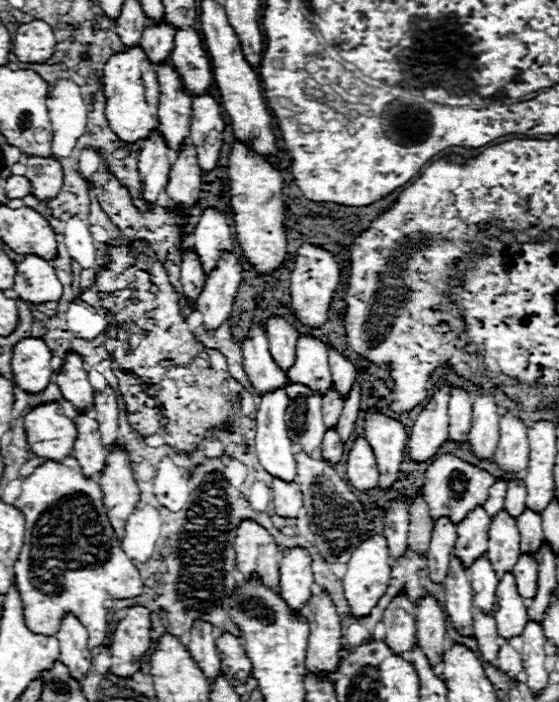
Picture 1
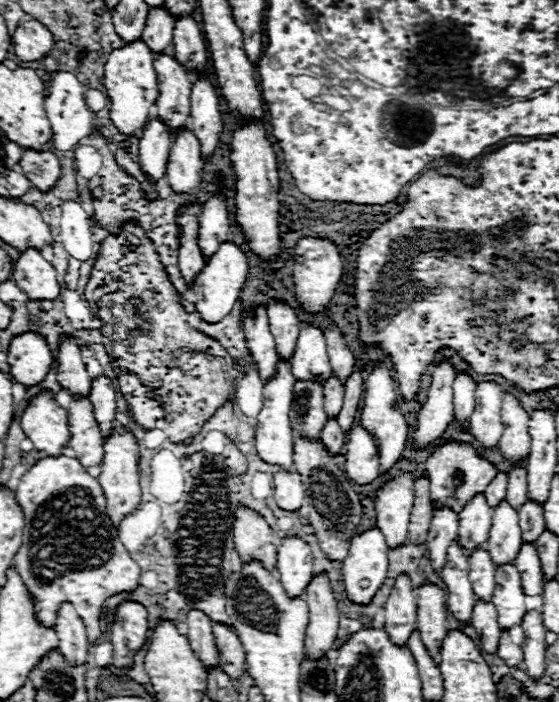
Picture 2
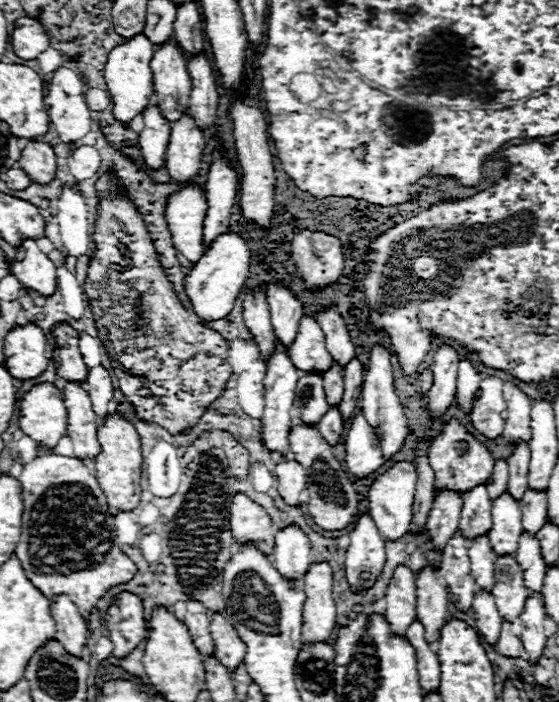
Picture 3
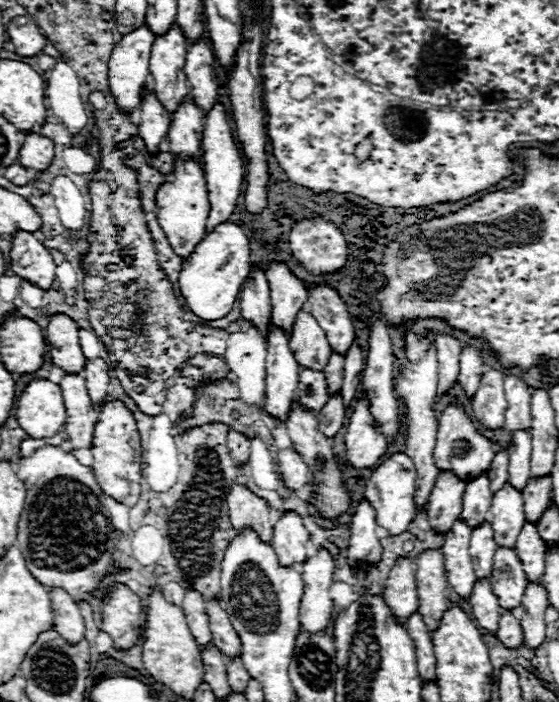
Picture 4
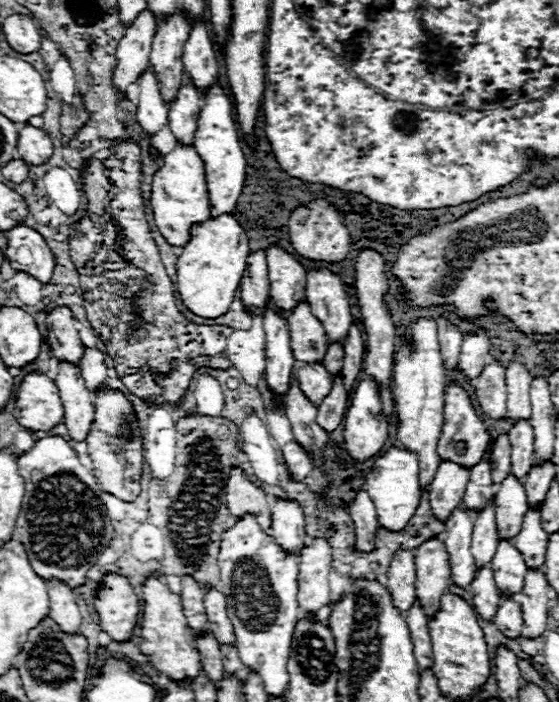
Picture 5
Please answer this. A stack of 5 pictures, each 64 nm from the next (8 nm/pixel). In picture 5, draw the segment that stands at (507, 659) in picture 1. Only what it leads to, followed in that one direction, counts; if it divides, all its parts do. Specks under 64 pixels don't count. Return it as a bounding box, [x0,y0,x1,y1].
[494,598,524,638]

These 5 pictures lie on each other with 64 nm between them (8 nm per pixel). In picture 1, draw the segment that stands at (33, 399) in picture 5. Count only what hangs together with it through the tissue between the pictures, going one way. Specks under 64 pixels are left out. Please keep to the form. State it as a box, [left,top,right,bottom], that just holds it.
[24,404,76,462]

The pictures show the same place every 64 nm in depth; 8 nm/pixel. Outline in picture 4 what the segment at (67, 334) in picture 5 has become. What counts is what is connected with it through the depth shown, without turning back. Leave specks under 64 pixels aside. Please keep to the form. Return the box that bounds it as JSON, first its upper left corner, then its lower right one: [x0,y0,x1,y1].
[46,314,86,374]

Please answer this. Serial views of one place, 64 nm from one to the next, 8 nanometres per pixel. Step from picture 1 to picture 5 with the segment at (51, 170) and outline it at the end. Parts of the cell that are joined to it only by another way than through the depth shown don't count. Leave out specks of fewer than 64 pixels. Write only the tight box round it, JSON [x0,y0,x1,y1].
[18,124,52,166]

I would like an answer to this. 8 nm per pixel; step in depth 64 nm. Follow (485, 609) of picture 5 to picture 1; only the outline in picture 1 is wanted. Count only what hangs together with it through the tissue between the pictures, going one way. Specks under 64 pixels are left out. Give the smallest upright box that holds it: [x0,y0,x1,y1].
[474,610,502,664]

